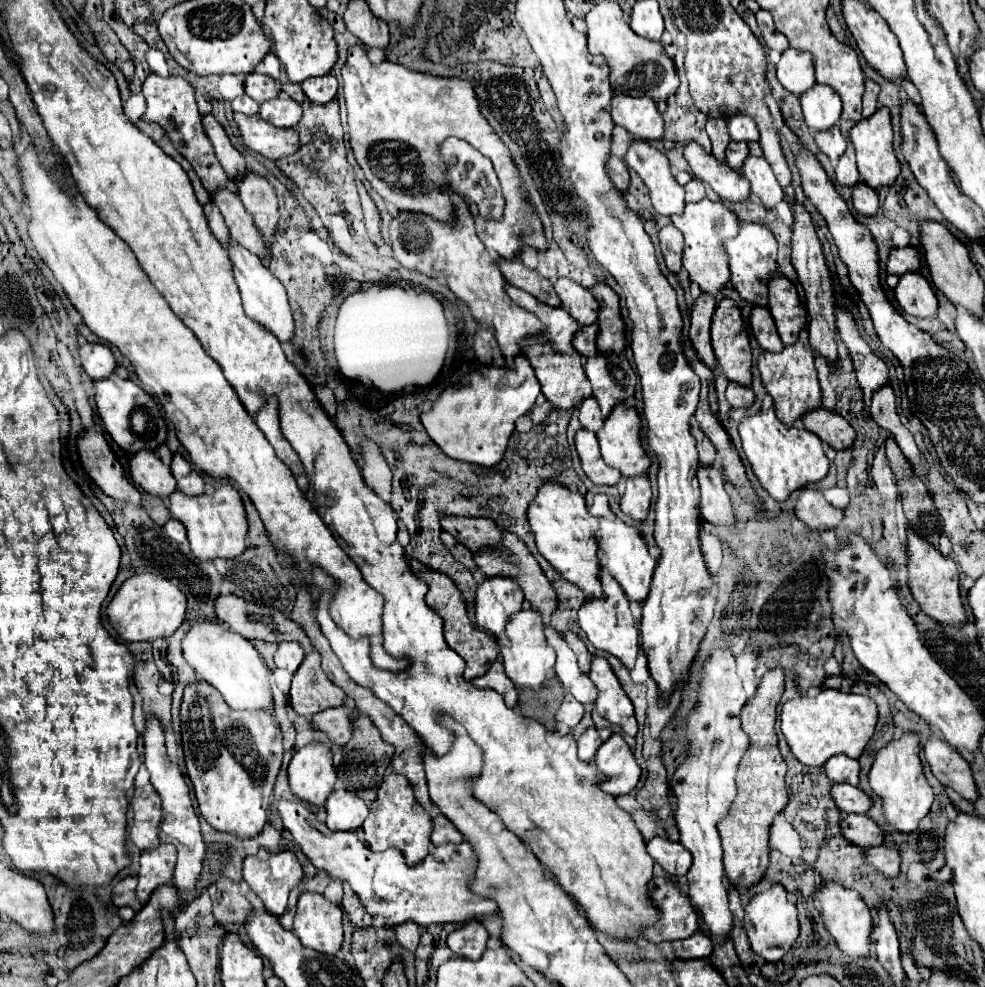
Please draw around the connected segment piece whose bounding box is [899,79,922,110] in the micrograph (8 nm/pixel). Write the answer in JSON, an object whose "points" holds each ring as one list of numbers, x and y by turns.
{"points":[[908,79,902,80,902,82,899,83,899,87,900,89,903,89,907,96,920,108,920,110,922,110,921,97,913,83]]}

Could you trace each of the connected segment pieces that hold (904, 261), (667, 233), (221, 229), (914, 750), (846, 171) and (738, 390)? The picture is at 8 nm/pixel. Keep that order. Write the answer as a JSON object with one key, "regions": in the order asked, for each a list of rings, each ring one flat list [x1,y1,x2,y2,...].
{"regions":[[[912,246,894,248,886,260,886,270,888,274,896,274,896,276,902,276,906,272,918,272,920,270,918,250]],[[672,224,664,226,660,230,658,238,660,238,660,250,662,250,668,270,678,274,682,268,682,252,684,252,684,238,682,238,680,230,674,228]],[[208,202,208,204,204,206,204,216,206,216,206,220,208,220,210,230,218,236,218,240,228,240,226,224,224,224,224,220,222,220,222,216,220,216,218,208,214,208,214,204,212,204,212,202]],[[902,734,898,740,890,742,876,754,872,770,868,774,874,794,882,800,882,814,886,818,886,824,902,834,910,834,918,828,920,820,930,812,934,800,932,788,922,774,918,742,920,740,916,734]],[[848,144,846,152,840,156,840,160,836,164,836,180,838,180,840,186,848,186,848,188,854,188,860,182,852,144]],[[730,382,728,388,726,388,726,400,732,408,744,408,744,406,752,406,754,402,754,392,746,386,740,386,740,384,734,384]]]}

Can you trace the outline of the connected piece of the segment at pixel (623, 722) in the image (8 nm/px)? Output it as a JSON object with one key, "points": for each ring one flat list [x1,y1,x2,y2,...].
{"points":[[594,656,592,660,592,682,598,688,598,700,596,700,598,714,610,720,612,724,618,724,628,736,634,738,638,726,636,726,632,702,622,690,610,664,600,656]]}

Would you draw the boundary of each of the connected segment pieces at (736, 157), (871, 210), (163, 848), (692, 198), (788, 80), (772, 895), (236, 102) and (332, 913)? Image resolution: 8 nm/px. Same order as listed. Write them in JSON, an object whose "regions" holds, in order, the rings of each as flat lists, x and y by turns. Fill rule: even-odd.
{"regions":[[[730,142,726,148,726,164,734,170,740,170,744,160,748,156,748,144,746,142]],[[860,182,854,188,852,202,854,202,854,208,860,216,876,216,876,212,878,212,878,194,870,186,866,186,864,182]],[[160,844,154,850,144,850,140,856,140,872,138,872,138,888,136,898,140,904,146,904,150,894,172,880,176,864,176,852,172,844]],[[690,180,686,184,686,202,698,202,704,196,706,196,704,194,704,184,700,180]],[[788,48,786,52,782,52,782,58,776,66,776,76,778,82,788,92,796,96,808,92,816,84,812,56,808,52,798,52,794,48]],[[772,884,766,892,756,894,744,906,744,910,746,910,744,922,748,924,748,938,750,938,752,950,768,962,778,962,794,946,796,938,800,936,798,912,796,912,796,906,788,900,786,888,782,888,780,884],[752,926,756,932,752,932]],[[246,94,234,98,230,104,232,104,232,110,234,110,234,112,242,112,242,114,258,114,258,104,256,104,250,96,246,96]],[[300,894,292,932,300,938,302,946,328,956,336,956,342,946,342,910,340,906,330,904,322,894]]]}

